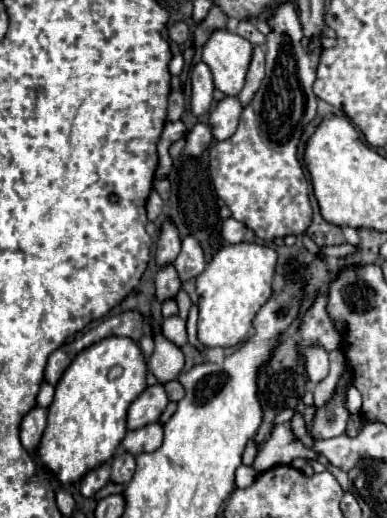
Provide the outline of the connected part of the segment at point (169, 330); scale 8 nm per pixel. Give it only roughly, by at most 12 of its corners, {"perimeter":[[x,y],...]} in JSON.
{"perimeter":[[168,317],[162,333],[176,347],[188,343],[186,321]]}

